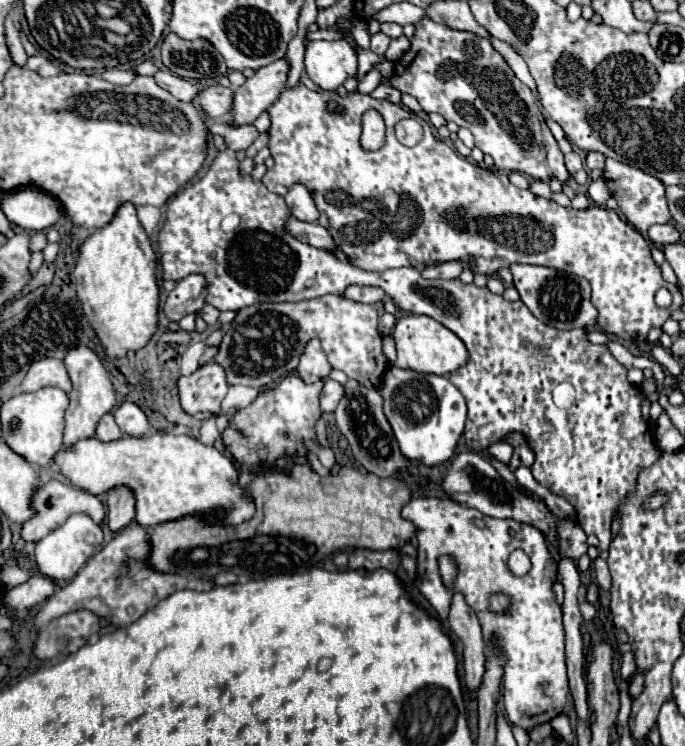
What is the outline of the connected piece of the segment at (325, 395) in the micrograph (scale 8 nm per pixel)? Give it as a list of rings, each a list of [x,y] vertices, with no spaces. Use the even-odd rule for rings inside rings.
[[[325,380],[325,386],[321,390],[321,408],[323,412],[333,412],[339,404],[339,400],[345,396],[345,386],[335,380]]]

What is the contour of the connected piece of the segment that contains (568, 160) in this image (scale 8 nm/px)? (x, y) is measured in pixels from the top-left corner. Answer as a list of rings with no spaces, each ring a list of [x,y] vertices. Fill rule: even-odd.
[[[569,152],[569,154],[565,154],[565,166],[567,166],[569,174],[573,176],[577,170],[583,168],[583,160],[581,160],[581,156],[577,152]]]

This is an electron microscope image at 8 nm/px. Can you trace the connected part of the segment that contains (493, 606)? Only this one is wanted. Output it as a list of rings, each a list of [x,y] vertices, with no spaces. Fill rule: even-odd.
[[[493,594],[490,598],[489,609],[494,612],[501,610],[507,610],[511,604],[511,598],[505,596],[505,594]]]

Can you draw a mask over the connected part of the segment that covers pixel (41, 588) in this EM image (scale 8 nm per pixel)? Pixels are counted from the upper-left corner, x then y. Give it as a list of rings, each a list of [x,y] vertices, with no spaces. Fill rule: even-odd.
[[[37,574],[37,576],[29,576],[27,582],[11,588],[5,594],[5,602],[9,604],[11,610],[27,610],[45,602],[53,594],[53,590],[55,590],[53,580],[43,574]]]

